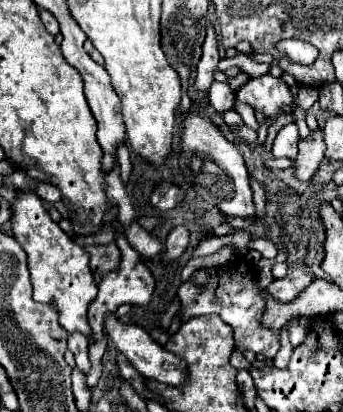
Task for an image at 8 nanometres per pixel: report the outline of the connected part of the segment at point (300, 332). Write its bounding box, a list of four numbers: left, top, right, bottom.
[288,316,310,346]

